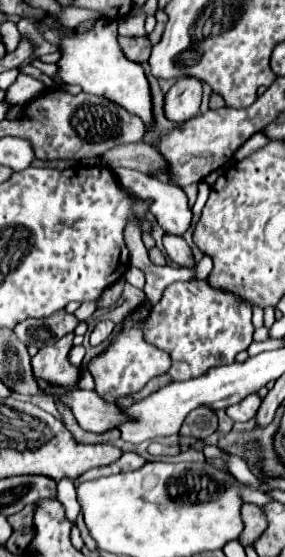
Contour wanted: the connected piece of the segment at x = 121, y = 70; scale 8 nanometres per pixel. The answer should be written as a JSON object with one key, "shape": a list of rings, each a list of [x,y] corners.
{"shape":[[[98,20],[92,32],[64,36],[62,38],[62,60],[58,62],[60,76],[66,84],[76,82],[78,86],[82,86],[84,92],[108,98],[110,102],[122,106],[126,112],[136,114],[144,122],[146,128],[152,128],[154,126],[152,94],[150,94],[144,68],[128,60],[124,52],[118,48],[116,26],[118,26],[116,22]]]}

